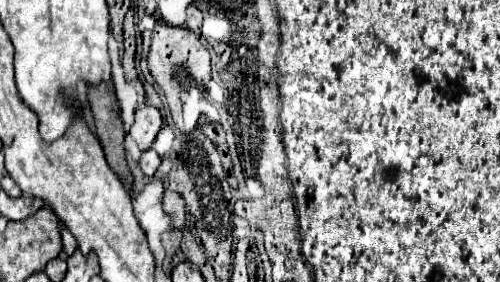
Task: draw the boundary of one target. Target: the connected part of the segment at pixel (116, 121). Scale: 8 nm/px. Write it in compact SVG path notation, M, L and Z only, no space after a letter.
M94 86L88 88L88 102L90 102L90 112L94 116L94 126L96 126L96 136L104 148L106 160L112 166L112 170L120 176L124 184L130 186L132 176L126 166L124 158L124 146L122 146L122 126L120 126L120 116L118 116L118 104L112 86Z

